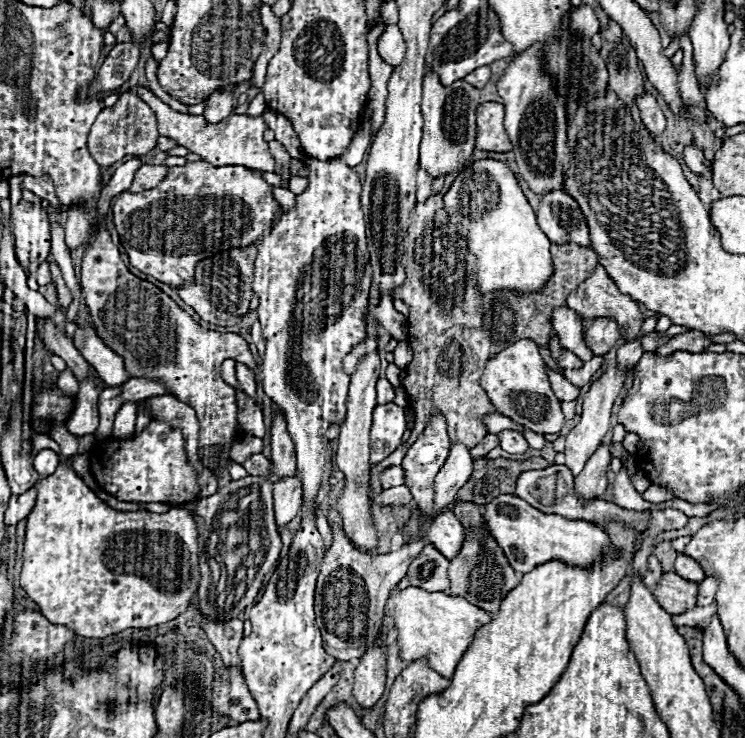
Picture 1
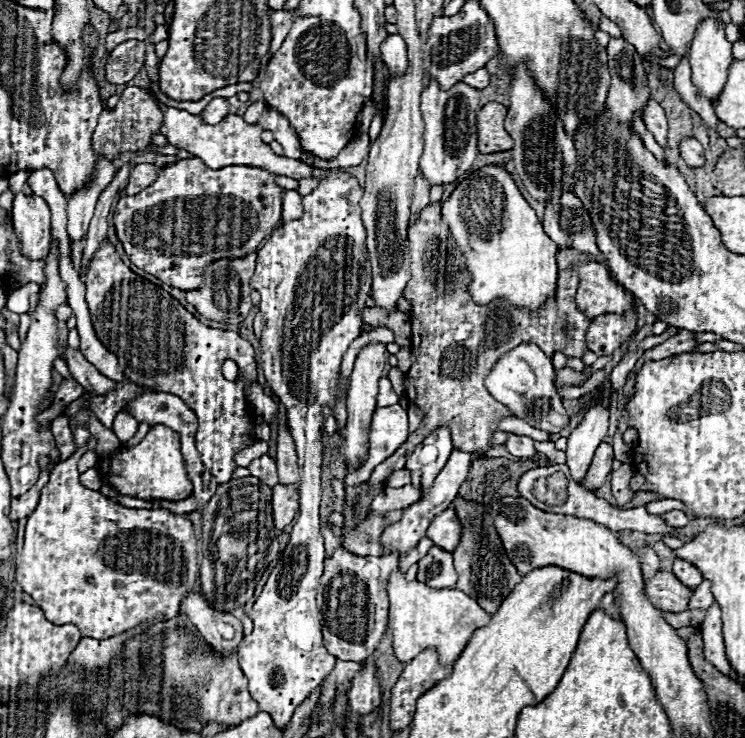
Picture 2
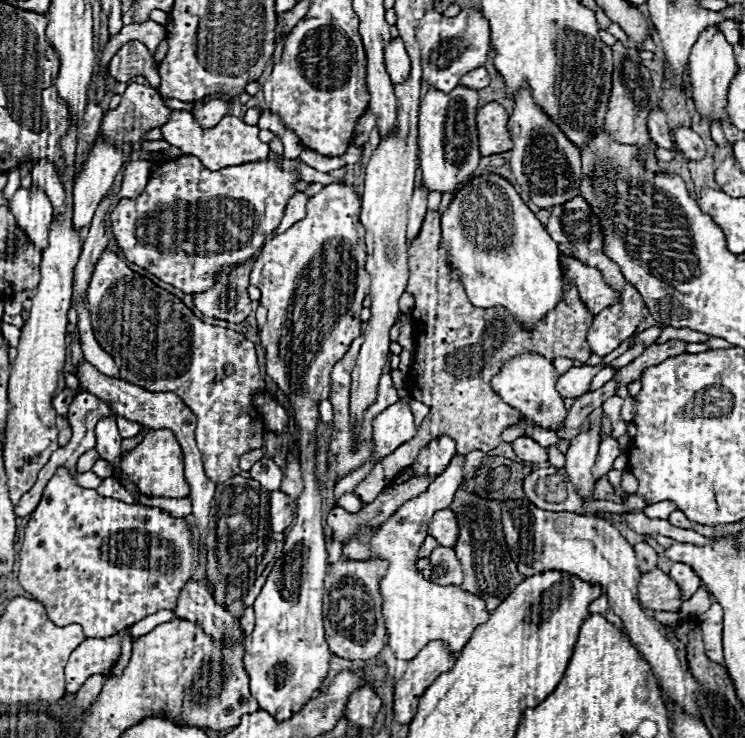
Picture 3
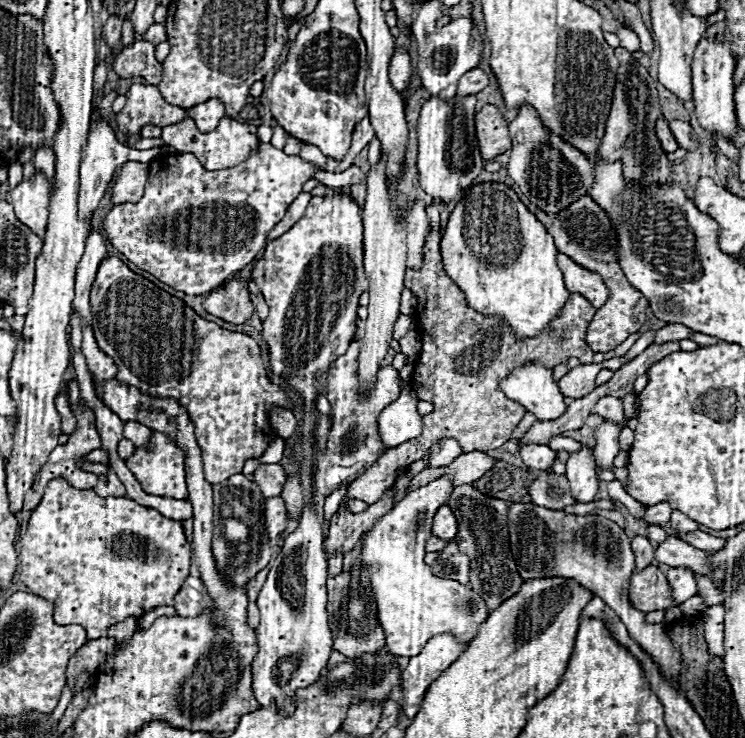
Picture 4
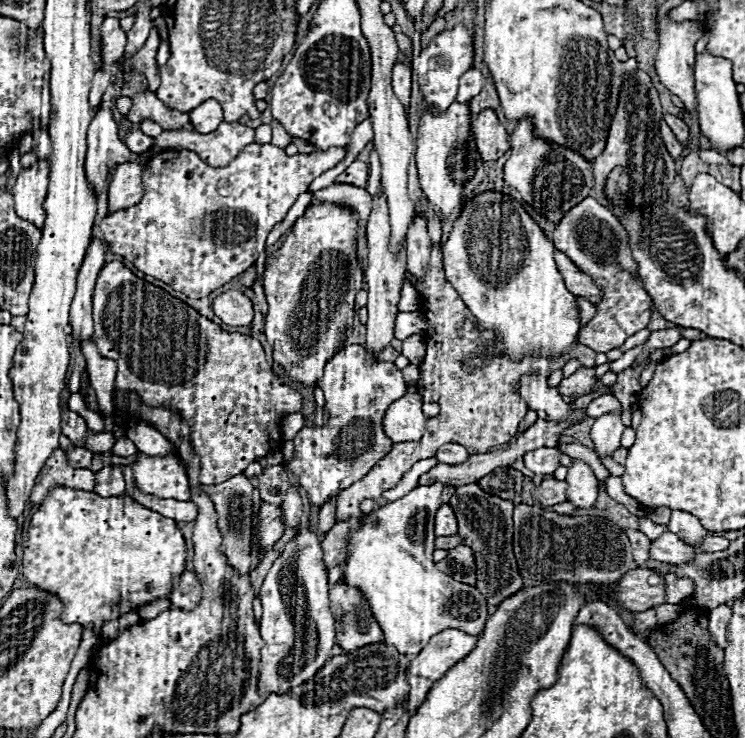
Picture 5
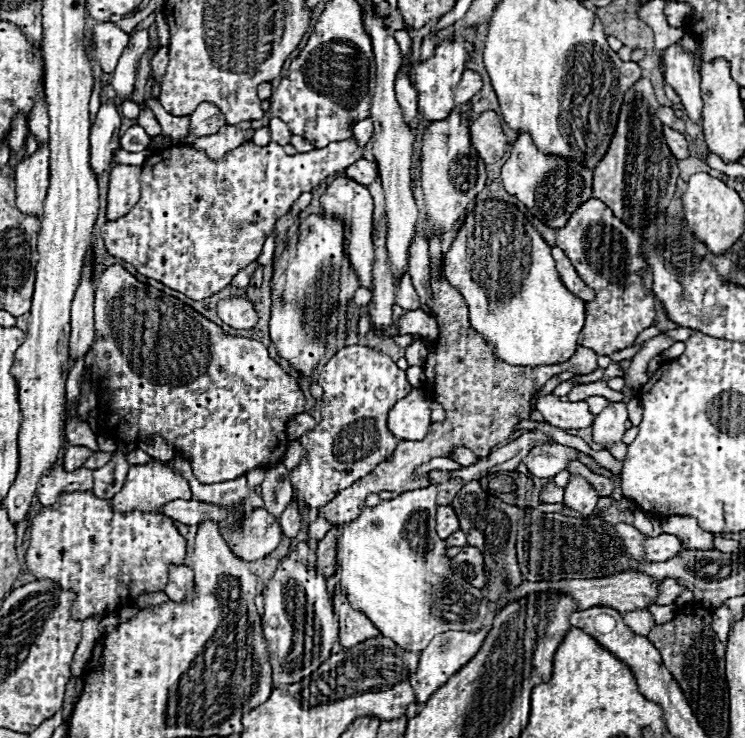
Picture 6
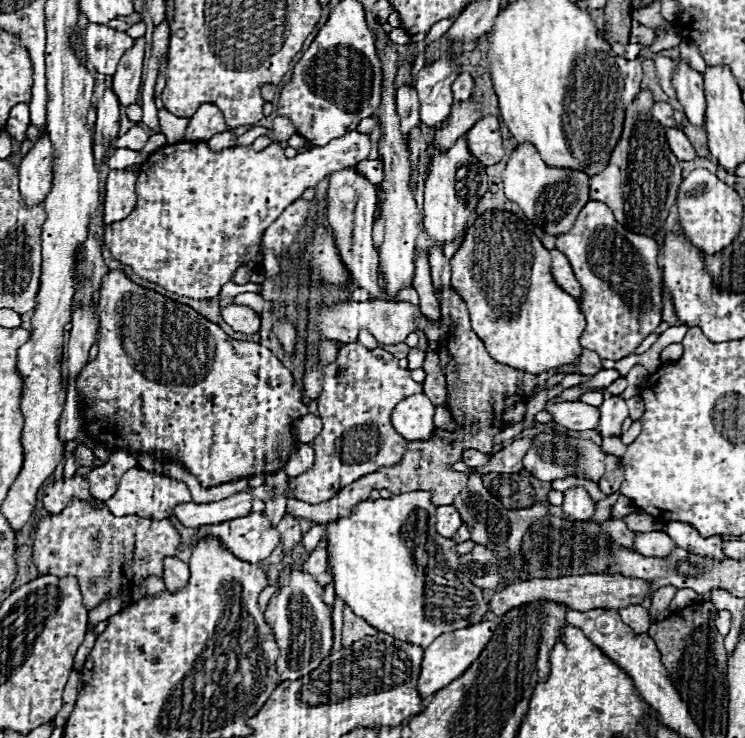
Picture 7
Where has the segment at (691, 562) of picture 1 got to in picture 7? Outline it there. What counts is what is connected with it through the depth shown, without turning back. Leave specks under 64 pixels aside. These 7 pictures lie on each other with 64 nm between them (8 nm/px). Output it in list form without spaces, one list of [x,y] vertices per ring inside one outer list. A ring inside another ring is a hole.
[[[662,586],[662,588],[658,588],[658,590],[652,594],[650,616],[652,616],[654,612],[664,612],[664,610],[670,606],[676,590],[678,590],[678,588],[674,588],[674,586]]]

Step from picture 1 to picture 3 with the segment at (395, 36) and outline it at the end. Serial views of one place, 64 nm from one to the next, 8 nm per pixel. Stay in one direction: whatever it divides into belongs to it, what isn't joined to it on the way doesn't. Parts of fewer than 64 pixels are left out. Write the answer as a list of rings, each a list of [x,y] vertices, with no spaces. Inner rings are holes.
[[[392,38],[392,42],[384,48],[384,60],[386,60],[386,70],[392,82],[402,84],[410,74],[410,58],[400,38]]]

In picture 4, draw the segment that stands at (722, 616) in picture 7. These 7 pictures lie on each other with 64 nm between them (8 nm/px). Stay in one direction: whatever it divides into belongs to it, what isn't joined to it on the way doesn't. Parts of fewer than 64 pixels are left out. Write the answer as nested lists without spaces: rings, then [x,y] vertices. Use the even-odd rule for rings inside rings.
[[[722,604],[710,606],[704,616],[704,638],[708,642],[708,650],[714,656],[722,658],[722,634],[724,634],[724,608]]]

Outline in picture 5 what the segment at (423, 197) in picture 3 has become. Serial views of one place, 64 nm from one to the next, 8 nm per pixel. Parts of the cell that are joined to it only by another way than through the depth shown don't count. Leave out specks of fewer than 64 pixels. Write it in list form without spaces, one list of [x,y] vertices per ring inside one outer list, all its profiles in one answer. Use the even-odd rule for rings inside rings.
[[[416,214],[406,234],[406,250],[408,250],[408,272],[414,276],[424,276],[428,258],[430,258],[430,238],[426,230],[426,218]]]

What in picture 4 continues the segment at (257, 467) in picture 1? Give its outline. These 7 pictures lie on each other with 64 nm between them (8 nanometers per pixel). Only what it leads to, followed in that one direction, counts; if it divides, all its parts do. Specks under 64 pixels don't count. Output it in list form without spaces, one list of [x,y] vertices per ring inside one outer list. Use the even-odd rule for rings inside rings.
[[[258,464],[254,472],[254,480],[260,484],[260,490],[264,492],[264,496],[272,498],[282,492],[286,472],[280,464]]]

